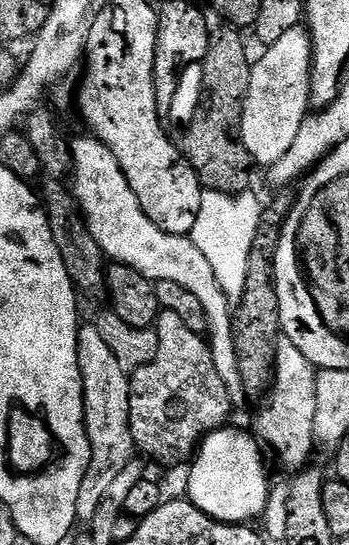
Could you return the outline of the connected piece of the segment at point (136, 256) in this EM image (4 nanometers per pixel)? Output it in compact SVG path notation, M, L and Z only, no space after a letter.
M93 136L78 138L69 143L72 159L72 193L78 199L78 209L85 216L91 236L100 244L107 259L123 266L136 268L151 282L172 280L172 284L180 284L180 288L188 288L192 296L196 296L206 313L210 351L216 364L216 372L224 380L224 388L228 388L231 403L245 403L246 389L240 380L240 368L236 360L234 347L234 320L232 302L226 297L216 280L211 264L204 258L204 253L191 242L189 237L180 234L165 234L148 216L144 216L144 208L140 208L140 200L136 200L136 192L132 192L132 184L124 176L116 156Z

